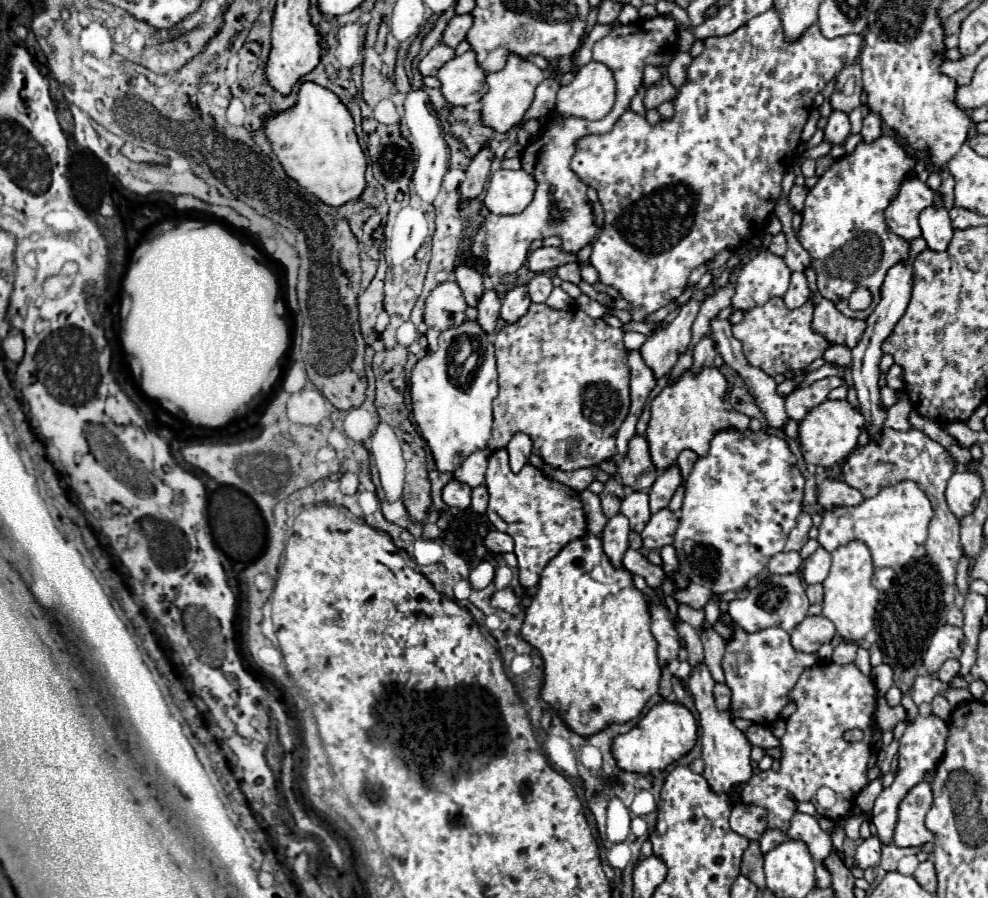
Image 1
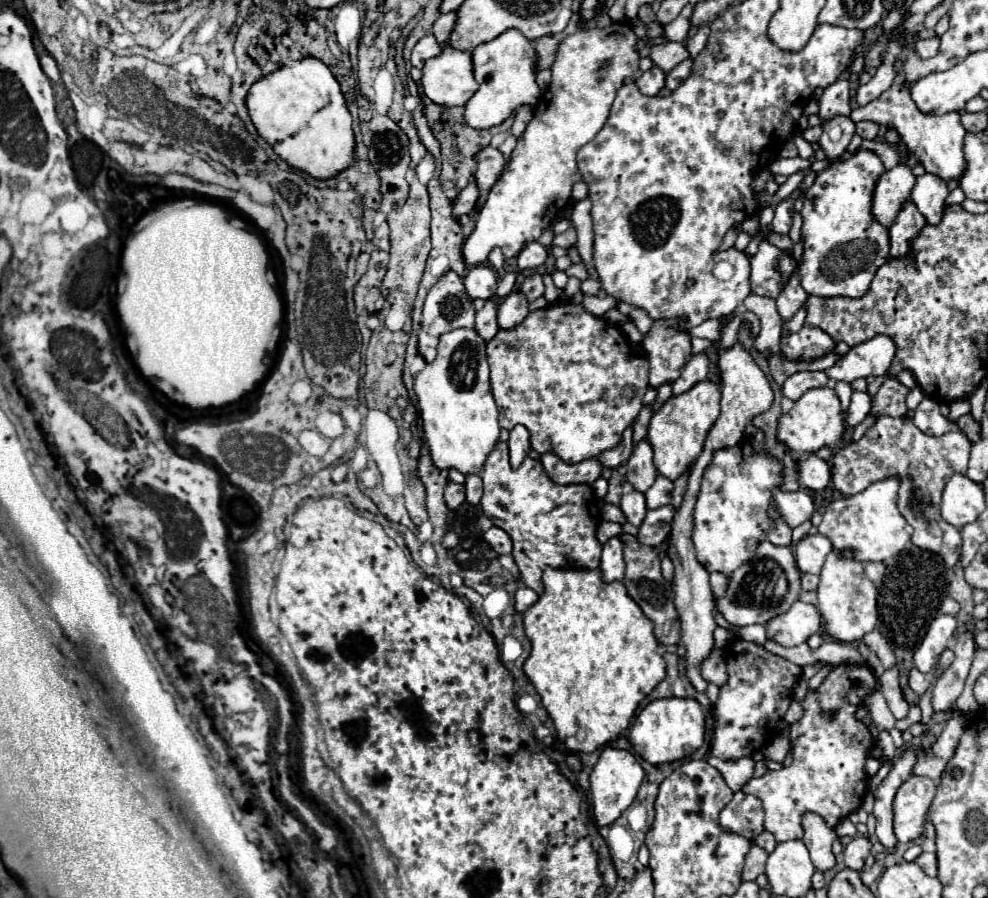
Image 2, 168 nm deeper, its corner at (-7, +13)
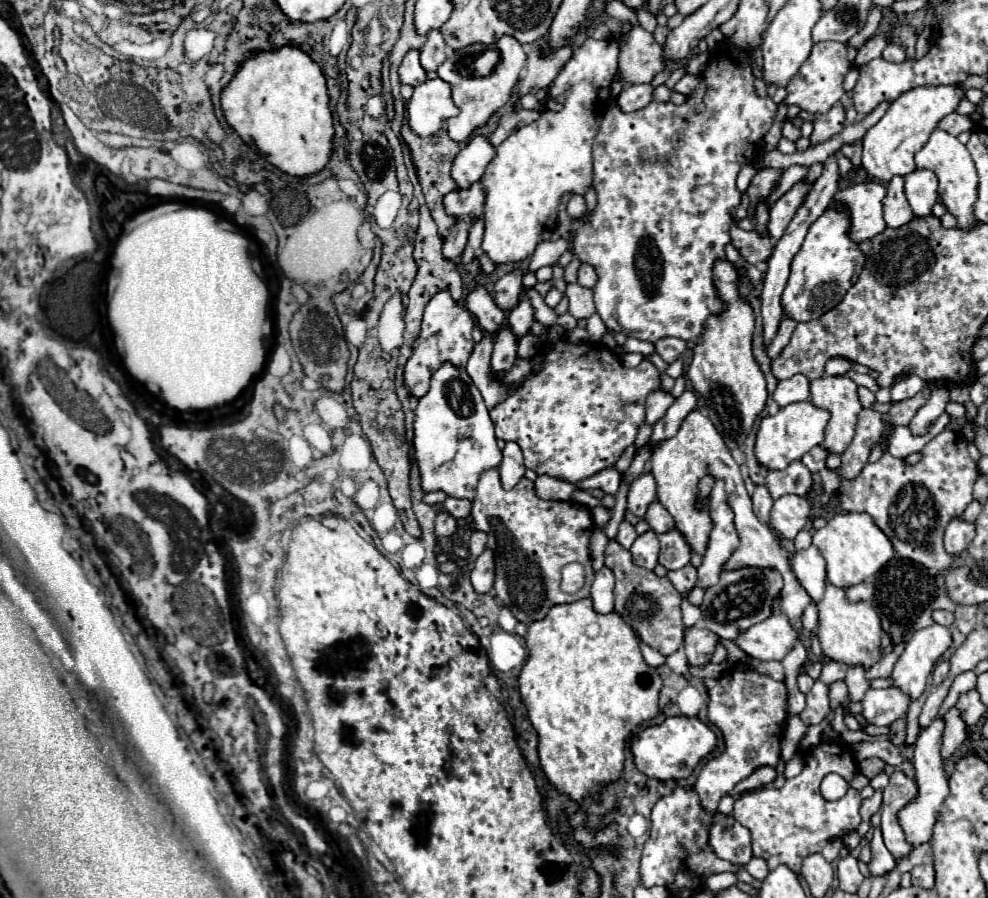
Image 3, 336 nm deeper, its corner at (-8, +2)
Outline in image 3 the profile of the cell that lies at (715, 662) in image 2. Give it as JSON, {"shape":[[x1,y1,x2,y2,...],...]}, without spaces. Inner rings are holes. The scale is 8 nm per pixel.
{"shape":[[685,628,685,640,683,640,683,650,687,654,687,660,691,666,701,666,701,664,707,664,709,658,713,656,715,652,715,646,717,646,719,638,705,630,705,628]]}

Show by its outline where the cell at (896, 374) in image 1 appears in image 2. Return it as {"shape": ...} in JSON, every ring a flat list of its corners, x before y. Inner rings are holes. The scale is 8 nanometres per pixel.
{"shape":[[886,377,878,395,872,401,872,411,874,415,890,415,890,417,904,417,906,415,906,405,904,399,910,393,908,387,904,387,896,377]]}

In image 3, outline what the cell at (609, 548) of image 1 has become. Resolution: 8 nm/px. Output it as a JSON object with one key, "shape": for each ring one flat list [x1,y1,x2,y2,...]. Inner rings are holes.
{"shape":[[603,566,595,574,595,580,591,586,593,610,597,610,599,614,613,612,613,586,615,586,615,576,607,566]]}

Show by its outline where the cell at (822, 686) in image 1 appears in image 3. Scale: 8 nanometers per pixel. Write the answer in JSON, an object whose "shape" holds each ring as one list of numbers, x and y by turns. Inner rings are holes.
{"shape":[[823,742,811,750,811,756,805,758,803,772,785,780,781,788,759,788,735,800,733,818,737,818,737,822,751,832,753,856,765,858,769,870,783,864,799,874,801,860,805,856,821,852,829,840,841,838,861,824,861,796,855,788,849,788,847,794,835,802,827,802,819,794,819,784,829,772,839,774,847,782,853,780,857,774,857,764,849,748,829,748,829,742]]}

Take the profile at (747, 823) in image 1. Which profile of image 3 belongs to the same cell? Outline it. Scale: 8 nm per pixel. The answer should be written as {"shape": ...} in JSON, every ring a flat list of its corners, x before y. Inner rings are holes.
{"shape":[[719,816,709,830,709,846,713,852,735,866,745,866,751,858,751,834,733,816]]}

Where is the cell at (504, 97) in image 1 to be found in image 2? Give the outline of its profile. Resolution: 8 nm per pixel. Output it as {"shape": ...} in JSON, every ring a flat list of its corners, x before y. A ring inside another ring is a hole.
{"shape":[[508,29,494,41,482,43,472,51,474,77,478,81,478,91,466,103,464,119,474,129,486,129,506,121,520,105,536,105,540,101,542,89,536,83,538,75,538,55,530,39,520,35,516,29]]}

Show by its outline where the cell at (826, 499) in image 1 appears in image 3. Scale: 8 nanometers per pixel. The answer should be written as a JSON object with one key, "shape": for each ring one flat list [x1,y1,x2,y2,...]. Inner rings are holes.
{"shape":[[791,462,785,470,767,472,765,476,765,488,769,490,769,496,773,500,781,498,783,494,797,494,807,496,811,490,811,472,805,468,803,462]]}

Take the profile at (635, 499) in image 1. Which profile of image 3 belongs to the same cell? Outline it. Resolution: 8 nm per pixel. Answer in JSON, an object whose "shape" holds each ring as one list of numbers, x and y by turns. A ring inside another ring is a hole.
{"shape":[[621,522,615,540,617,540,623,548,631,548,631,544,635,542,635,538,637,538,637,534,635,534,633,524,629,524,629,522]]}

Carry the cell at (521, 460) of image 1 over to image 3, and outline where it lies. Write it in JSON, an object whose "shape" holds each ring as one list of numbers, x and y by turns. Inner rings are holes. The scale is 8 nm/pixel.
{"shape":[[507,442,503,448,503,460,499,464,499,476,501,476,501,486,505,490,511,490,525,474,523,466,523,454,521,448,515,442]]}

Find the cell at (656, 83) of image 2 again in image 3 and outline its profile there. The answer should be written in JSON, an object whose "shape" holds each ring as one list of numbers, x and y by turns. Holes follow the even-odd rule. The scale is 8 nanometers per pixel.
{"shape":[[635,84,625,88,619,96,617,96,617,106,621,112,635,112,645,108,653,98,653,88,651,84]]}

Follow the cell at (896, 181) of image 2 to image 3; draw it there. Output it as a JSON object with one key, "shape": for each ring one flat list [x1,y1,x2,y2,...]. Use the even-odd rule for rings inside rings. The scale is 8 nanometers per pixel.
{"shape":[[863,182,839,190,833,196,833,206,845,206,849,210,849,238,853,242,863,242,887,226,883,220,883,200,885,186,879,182]]}

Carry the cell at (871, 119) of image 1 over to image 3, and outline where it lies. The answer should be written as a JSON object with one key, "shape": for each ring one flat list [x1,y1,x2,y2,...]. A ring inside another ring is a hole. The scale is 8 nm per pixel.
{"shape":[[855,142,855,144,849,144,849,146,843,146,841,152,851,160,853,170,857,172,859,166,861,166,861,142]]}

